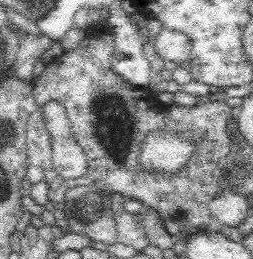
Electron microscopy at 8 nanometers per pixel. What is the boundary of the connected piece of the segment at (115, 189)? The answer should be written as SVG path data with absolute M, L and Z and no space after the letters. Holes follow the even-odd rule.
M112 33L86 37L81 47L51 61L44 73L36 79L33 91L38 109L30 115L27 124L27 159L30 164L44 171L45 181L50 188L48 197L52 201L65 201L67 191L72 188L92 186L110 197L120 196L122 201L140 202L144 211L149 210L158 218L174 243L187 243L198 233L208 231L212 225L209 204L222 192L215 178L216 169L220 159L232 151L224 132L232 109L216 102L199 103L194 107L172 105L167 111L156 110L154 107L157 101L149 100L146 90L130 88L110 70L110 55L114 47L111 37ZM51 102L64 108L66 120L70 124L69 139L84 152L87 166L80 177L60 179L53 168L54 138L45 117L45 108ZM156 127L183 129L191 133L196 133L196 129L207 129L211 138L216 138L216 143L204 143L202 149L192 157L188 171L180 173L176 178L142 176L135 169L135 157L144 133Z

